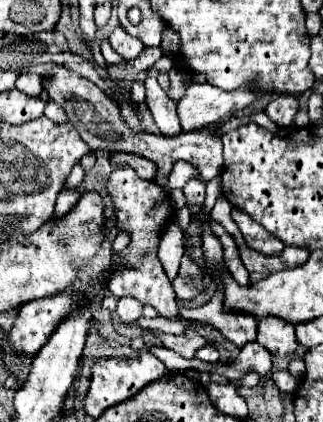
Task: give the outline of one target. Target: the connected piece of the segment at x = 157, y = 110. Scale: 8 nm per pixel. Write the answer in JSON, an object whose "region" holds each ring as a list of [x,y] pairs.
{"region":[[[165,55],[149,69],[149,75],[145,79],[145,89],[147,89],[147,99],[145,101],[147,101],[147,107],[151,109],[151,113],[155,117],[155,123],[157,123],[159,131],[165,137],[175,137],[181,131],[179,117],[177,117],[177,105],[175,105],[173,99],[167,97],[167,93],[157,83],[159,71],[169,71],[171,67],[173,67],[173,59]]]}

